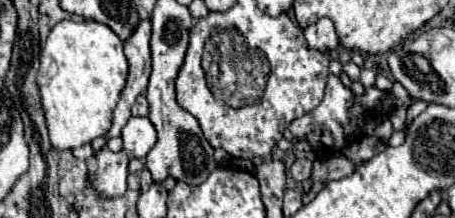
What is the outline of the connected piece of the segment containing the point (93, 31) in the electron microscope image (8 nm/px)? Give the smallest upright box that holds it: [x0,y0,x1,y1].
[38,20,128,150]

